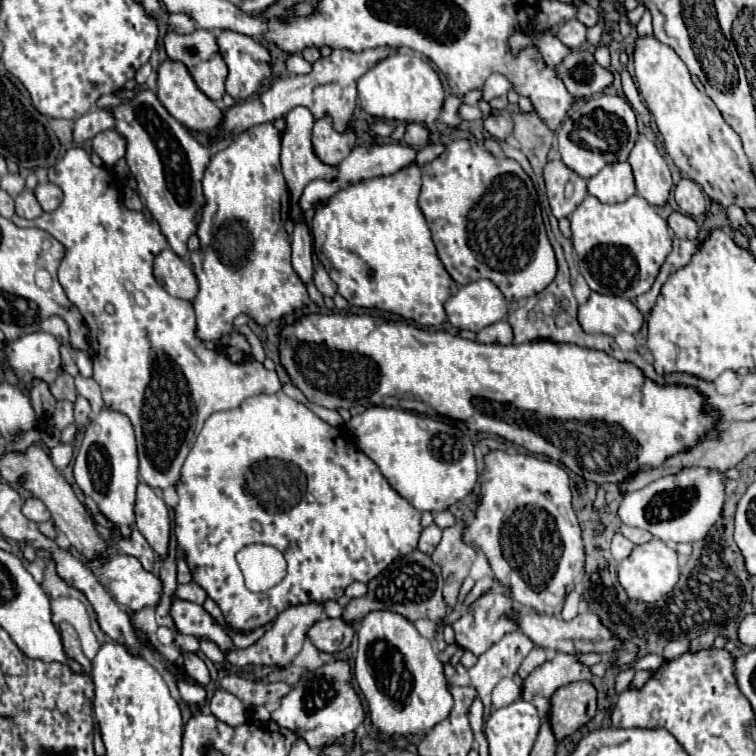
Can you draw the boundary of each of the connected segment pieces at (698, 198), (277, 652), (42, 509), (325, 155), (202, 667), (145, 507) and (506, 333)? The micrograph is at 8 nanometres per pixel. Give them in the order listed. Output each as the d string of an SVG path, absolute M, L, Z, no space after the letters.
M681 179L675 185L675 201L679 209L687 215L701 215L707 211L707 197L703 195L703 189L691 181L691 179Z
M311 601L311 603L305 603L305 605L295 605L295 607L289 607L285 609L271 625L269 631L265 631L265 635L253 643L251 647L247 649L235 649L235 651L227 651L226 661L227 663L234 665L238 664L238 655L247 655L247 663L249 665L281 665L281 667L287 667L293 657L299 653L303 641L305 641L305 635L307 635L307 629L317 621L321 619L321 615L325 613L325 607L323 603L317 603L317 601Z
M29 497L23 505L23 515L35 523L43 523L43 521L49 521L51 519L51 513L49 509L43 505L43 501L39 501L37 497Z
M329 115L315 121L313 147L321 161L327 161L329 165L339 165L341 159L345 159L355 145L357 135L351 121L347 123L347 129L343 133L333 127L333 119Z
M187 653L187 655L185 655L183 671L185 671L185 675L187 675L191 681L195 681L195 683L199 683L199 685L203 685L203 687L211 681L209 669L207 669L207 665L203 663L203 659L201 659L197 653Z
M147 483L137 485L137 501L135 501L135 525L141 535L149 541L159 557L167 557L169 545L169 513L161 495L151 489Z
M499 321L493 323L485 329L481 329L475 337L477 343L501 343L501 345L509 345L513 341L513 329L507 321Z

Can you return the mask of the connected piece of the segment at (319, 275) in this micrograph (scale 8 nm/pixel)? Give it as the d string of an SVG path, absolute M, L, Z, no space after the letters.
M317 265L313 283L315 283L315 287L317 287L325 297L333 297L333 295L337 293L337 285L335 285L335 281L327 275L327 271L323 269L323 265Z

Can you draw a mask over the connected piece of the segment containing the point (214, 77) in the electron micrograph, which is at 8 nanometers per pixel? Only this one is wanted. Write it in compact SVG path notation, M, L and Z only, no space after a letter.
M195 29L193 33L177 33L177 31L167 31L167 35L163 37L165 43L165 53L169 61L177 61L183 63L189 71L189 75L193 77L193 81L197 83L197 87L211 99L211 101L221 101L221 97L225 95L225 79L227 79L227 65L219 53L217 47L217 39L211 31L207 29Z

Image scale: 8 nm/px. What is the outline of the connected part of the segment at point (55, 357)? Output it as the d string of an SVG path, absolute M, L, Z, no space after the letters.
M43 331L21 335L15 341L7 341L5 359L27 389L31 389L33 379L53 385L61 369L59 341Z

